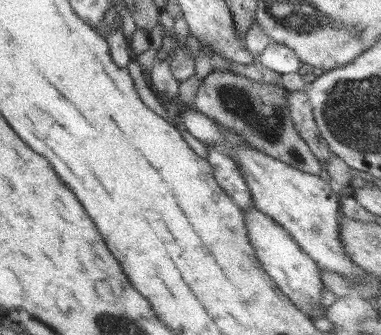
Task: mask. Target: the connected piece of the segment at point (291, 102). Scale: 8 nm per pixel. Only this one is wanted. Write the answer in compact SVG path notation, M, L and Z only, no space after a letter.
M289 91L287 98L291 120L300 138L306 142L306 146L310 147L314 156L320 162L327 163L328 158L334 154L322 139L320 131L318 131L307 94L304 91Z

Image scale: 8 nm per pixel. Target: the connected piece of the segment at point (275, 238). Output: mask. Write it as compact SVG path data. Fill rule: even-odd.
M254 204L249 210L243 210L243 215L248 229L248 235L246 235L248 242L255 250L268 276L305 315L319 312L321 310L320 300L324 297L324 284L320 278L321 270L318 264L298 247L298 243L275 220L258 210Z

